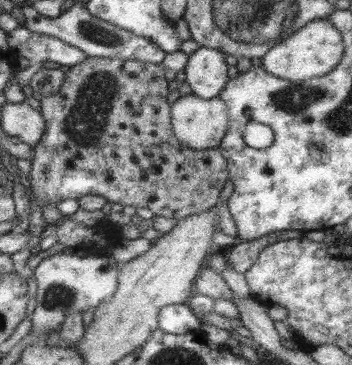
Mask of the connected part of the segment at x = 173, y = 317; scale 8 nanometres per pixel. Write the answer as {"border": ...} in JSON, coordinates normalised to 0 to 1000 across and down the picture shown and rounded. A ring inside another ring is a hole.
{"border":[[[528,830],[460,841],[449,874],[452,899],[472,912],[517,918],[534,910],[568,910],[568,874]]]}

